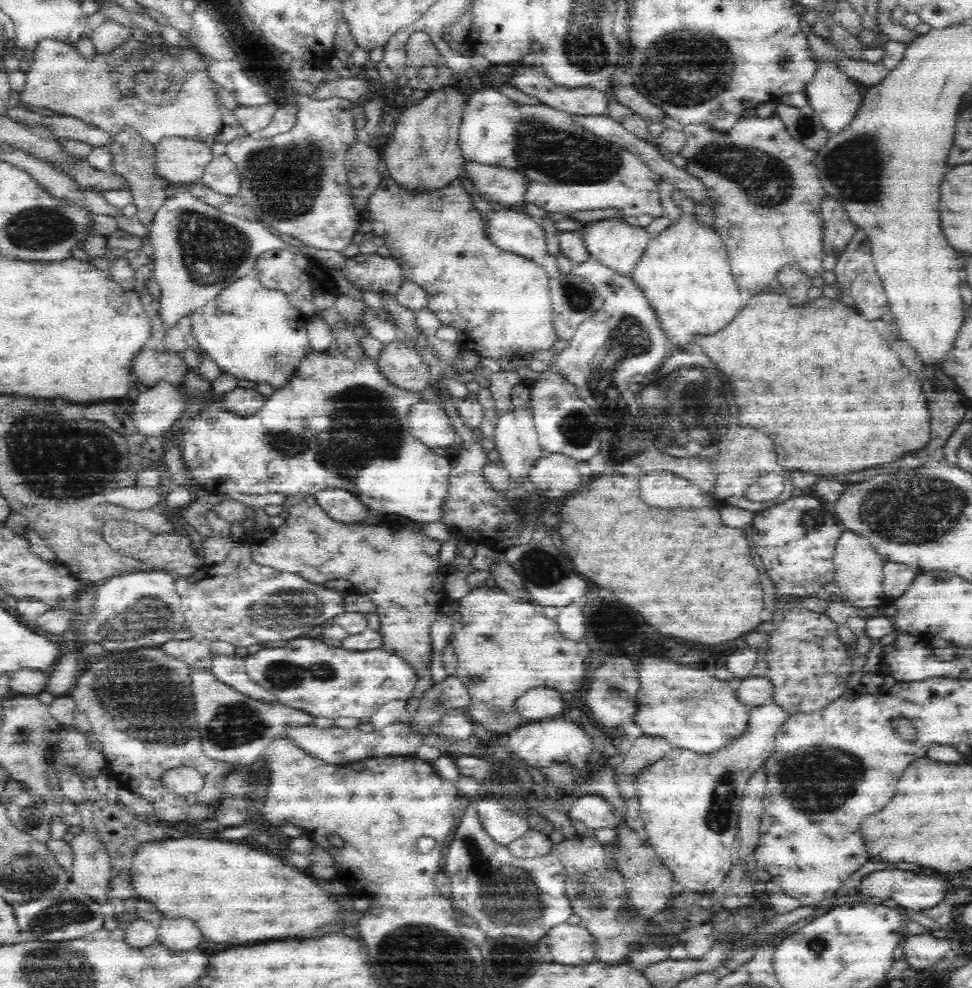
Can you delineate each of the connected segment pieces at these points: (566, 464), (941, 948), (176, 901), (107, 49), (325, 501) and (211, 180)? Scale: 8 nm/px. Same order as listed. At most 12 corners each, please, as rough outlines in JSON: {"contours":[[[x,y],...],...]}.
{"contours":[[[552,453],[537,458],[525,479],[563,494],[583,482],[576,459]],[[930,933],[908,935],[903,959],[914,970],[938,962],[948,939]],[[146,841],[139,901],[218,944],[314,936],[338,910],[274,856]],[[106,20],[94,30],[97,54],[110,54],[134,38],[120,21]],[[322,489],[313,497],[326,516],[354,522],[368,516],[346,490]],[[227,154],[214,158],[198,182],[238,195],[238,169]]]}

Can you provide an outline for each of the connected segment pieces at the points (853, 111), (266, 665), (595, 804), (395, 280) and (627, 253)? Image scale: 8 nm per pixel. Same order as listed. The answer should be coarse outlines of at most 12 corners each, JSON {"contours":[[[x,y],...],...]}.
{"contours":[[[816,58],[803,86],[832,135],[848,128],[865,88],[838,61]],[[367,628],[247,655],[276,701],[371,723],[413,696],[408,657]],[[578,798],[569,813],[588,828],[617,823],[604,799]],[[392,256],[348,257],[344,276],[358,288],[396,293],[405,281]],[[622,218],[584,224],[590,257],[633,274],[650,238]]]}

